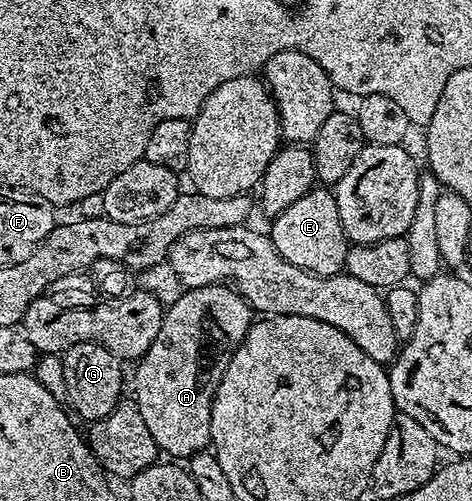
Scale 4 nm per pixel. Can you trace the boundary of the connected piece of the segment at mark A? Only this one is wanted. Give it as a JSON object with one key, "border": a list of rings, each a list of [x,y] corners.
{"border":[[[225,283],[183,290],[182,296],[165,308],[156,341],[152,341],[148,353],[137,360],[132,392],[132,398],[140,407],[141,416],[152,433],[152,440],[163,456],[174,461],[186,461],[196,452],[205,451],[211,446],[210,422],[214,394],[224,377],[224,369],[228,369],[228,361],[250,332],[250,315],[252,308],[246,298]]]}

